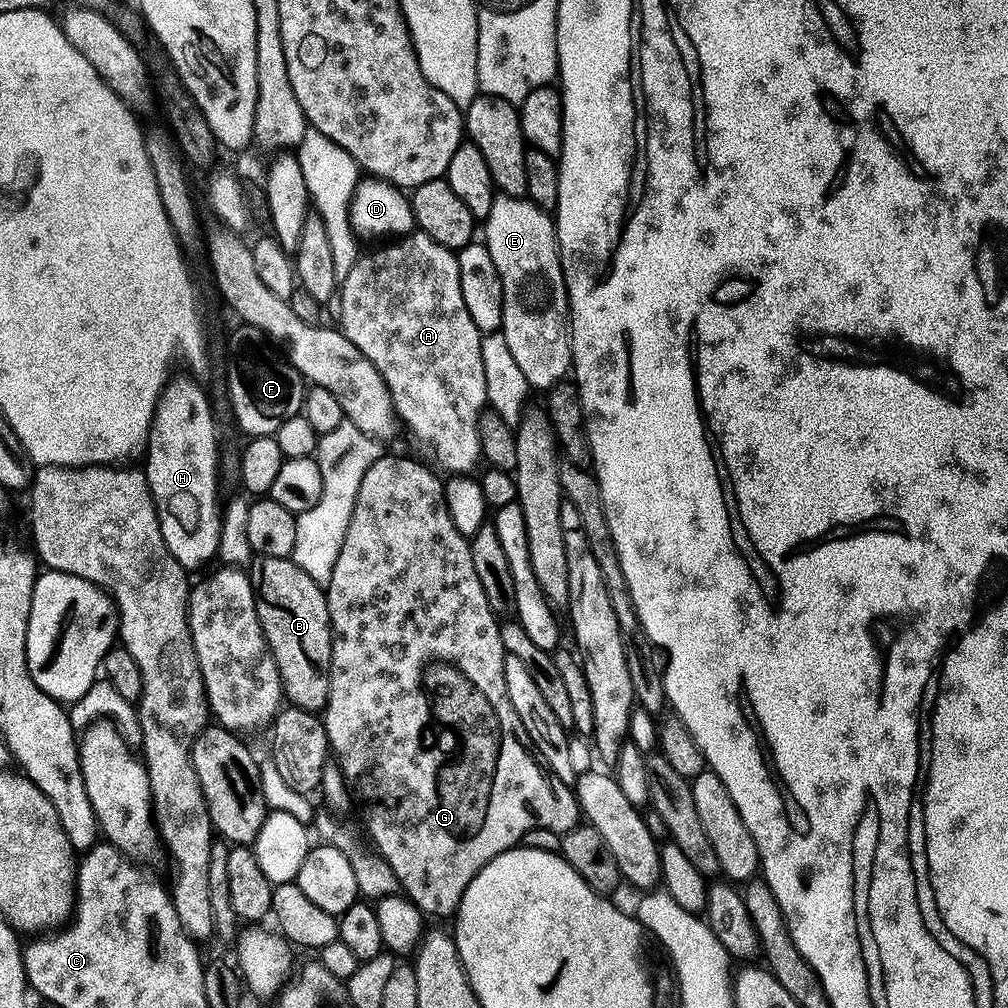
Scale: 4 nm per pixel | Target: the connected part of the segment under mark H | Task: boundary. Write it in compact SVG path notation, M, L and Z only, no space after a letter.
M173 375L168 383L165 384L163 391L160 392L160 397L156 399L156 412L152 416L152 427L148 429L146 455L143 457L143 460L142 471L152 490L152 497L156 503L156 513L158 514L162 536L172 557L186 570L202 567L211 556L215 557L219 553L222 543L222 537L220 537L220 492L216 489L220 484L220 480L222 481L222 452L221 449L216 449L216 420L212 417L212 404L208 401L208 396L204 393L204 388L198 381L191 380L188 376Z

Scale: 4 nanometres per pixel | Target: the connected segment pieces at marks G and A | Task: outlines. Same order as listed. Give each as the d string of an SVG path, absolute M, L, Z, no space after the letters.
M381 454L378 462L374 462L374 466L370 466L370 470L366 470L362 476L354 514L342 542L342 551L338 553L338 562L334 562L334 574L330 574L326 595L332 623L332 657L330 694L328 705L322 710L322 719L331 755L343 772L355 799L356 796L360 799L364 828L369 838L376 843L375 851L389 863L394 876L398 878L403 895L429 917L451 917L459 909L460 900L470 882L494 857L517 847L524 835L535 828L554 830L561 834L571 832L581 823L582 813L575 791L550 770L545 760L540 759L526 726L522 726L522 718L518 718L518 710L514 710L510 702L510 694L506 694L506 653L500 637L501 621L497 613L492 611L490 602L486 602L486 590L482 590L482 582L478 582L474 558L470 558L469 537L463 536L454 526L446 510L444 480L436 477L426 465L408 456Z
M419 230L412 232L411 235L405 235L395 242L388 243L392 244L378 249L377 252L365 251L354 262L354 266L350 266L350 274L346 274L346 278L339 281L340 321L338 321L338 327L346 338L350 338L350 342L354 342L354 346L358 346L358 350L362 350L362 354L366 354L366 358L370 358L370 362L374 362L374 366L382 374L388 391L392 393L392 403L396 406L399 423L403 427L405 424L422 443L430 446L431 450L436 454L437 462L445 468L445 473L471 473L473 471L472 467L478 462L481 463L482 460L478 422L485 411L488 400L486 375L482 366L482 346L480 345L482 333L478 326L474 324L474 319L470 318L470 311L466 308L465 299L462 298L461 283L459 282L460 261L453 249L434 242L434 238L430 238L426 233Z

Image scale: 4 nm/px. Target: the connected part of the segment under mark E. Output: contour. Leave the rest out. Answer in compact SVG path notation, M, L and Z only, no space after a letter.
M497 195L490 206L490 214L482 222L483 243L487 245L501 278L504 309L501 329L510 346L511 356L518 362L523 377L532 390L549 390L569 375L572 366L572 333L568 288L560 265L560 247L556 244L556 225L545 209L522 196Z

